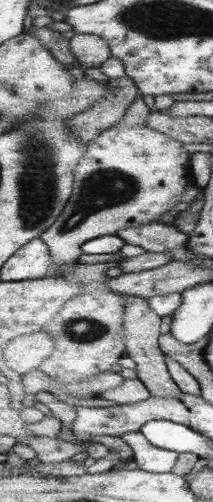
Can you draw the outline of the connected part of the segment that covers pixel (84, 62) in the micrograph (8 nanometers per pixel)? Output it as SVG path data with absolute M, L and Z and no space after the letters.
M75 34L72 38L72 49L81 66L85 68L102 68L114 56L111 45L97 35Z

